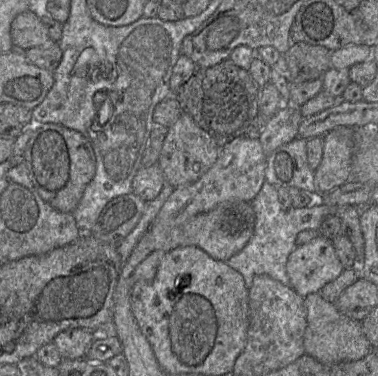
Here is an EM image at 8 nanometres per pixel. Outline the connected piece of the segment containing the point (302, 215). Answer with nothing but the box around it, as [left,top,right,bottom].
[226,181,336,288]

